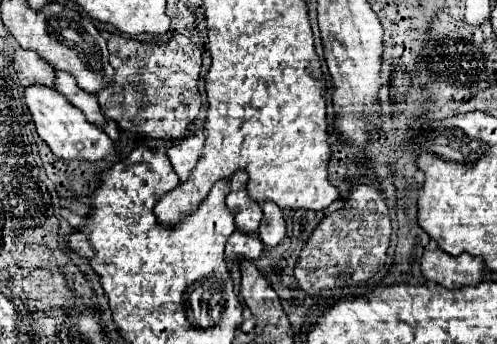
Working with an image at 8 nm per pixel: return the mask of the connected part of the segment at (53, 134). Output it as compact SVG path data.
M36 84L28 86L28 88L24 88L24 100L26 100L26 106L32 114L38 136L50 146L50 150L58 158L84 158L84 160L94 162L94 160L102 160L104 156L114 152L114 144L106 136L106 132L100 130L98 126L90 124L86 120L86 116L54 88L36 86Z

